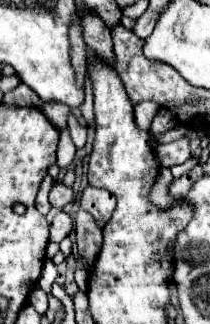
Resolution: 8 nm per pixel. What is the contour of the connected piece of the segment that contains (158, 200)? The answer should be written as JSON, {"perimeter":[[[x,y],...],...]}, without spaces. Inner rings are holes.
{"perimeter":[[[161,169],[159,177],[157,177],[157,185],[153,187],[153,193],[151,193],[151,201],[159,207],[159,209],[167,209],[169,205],[173,205],[177,199],[173,199],[169,195],[168,187],[170,184],[170,169]]]}

